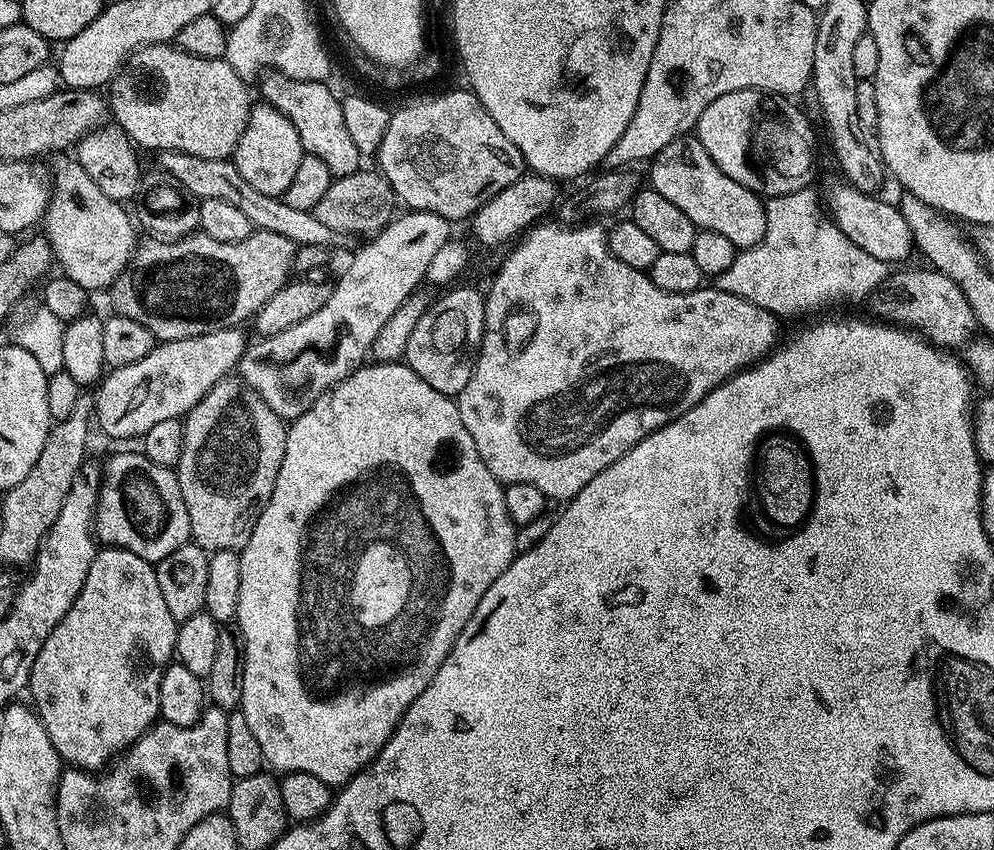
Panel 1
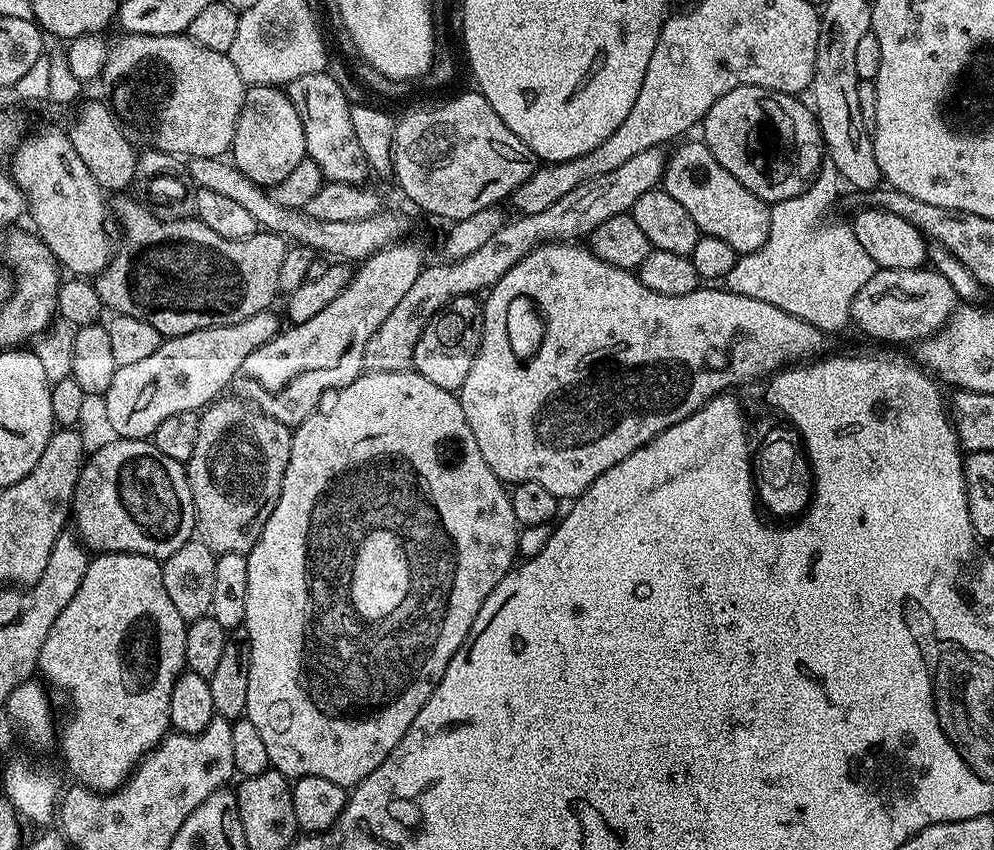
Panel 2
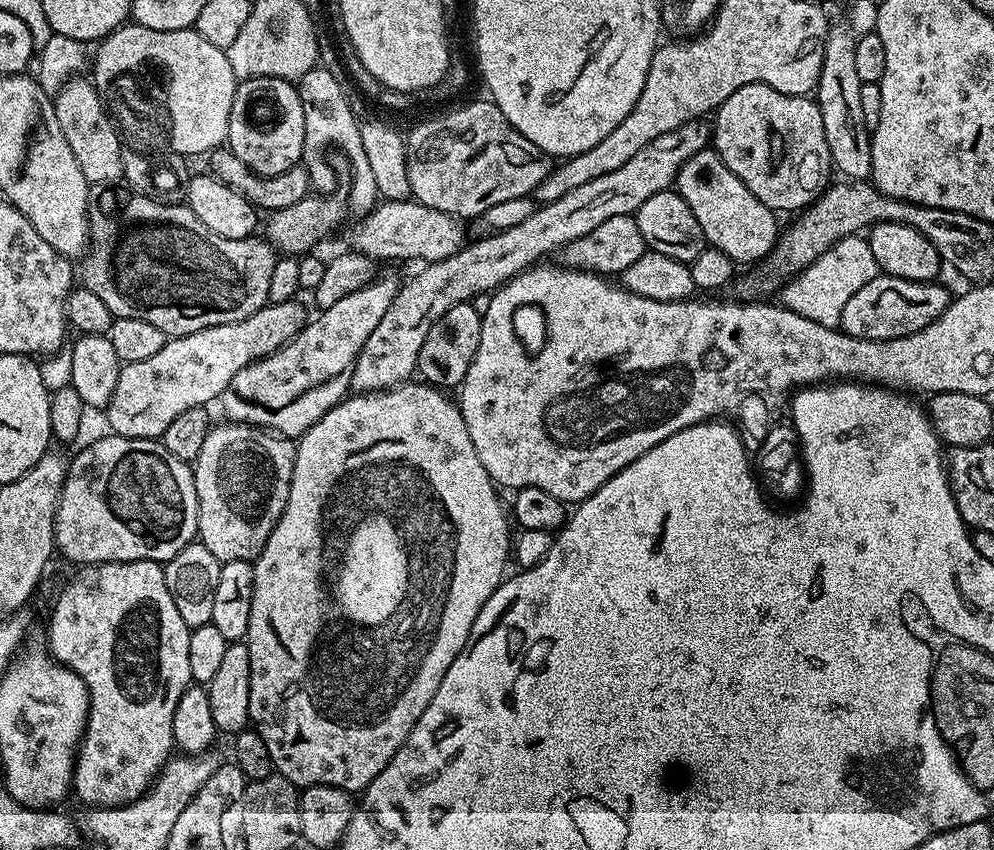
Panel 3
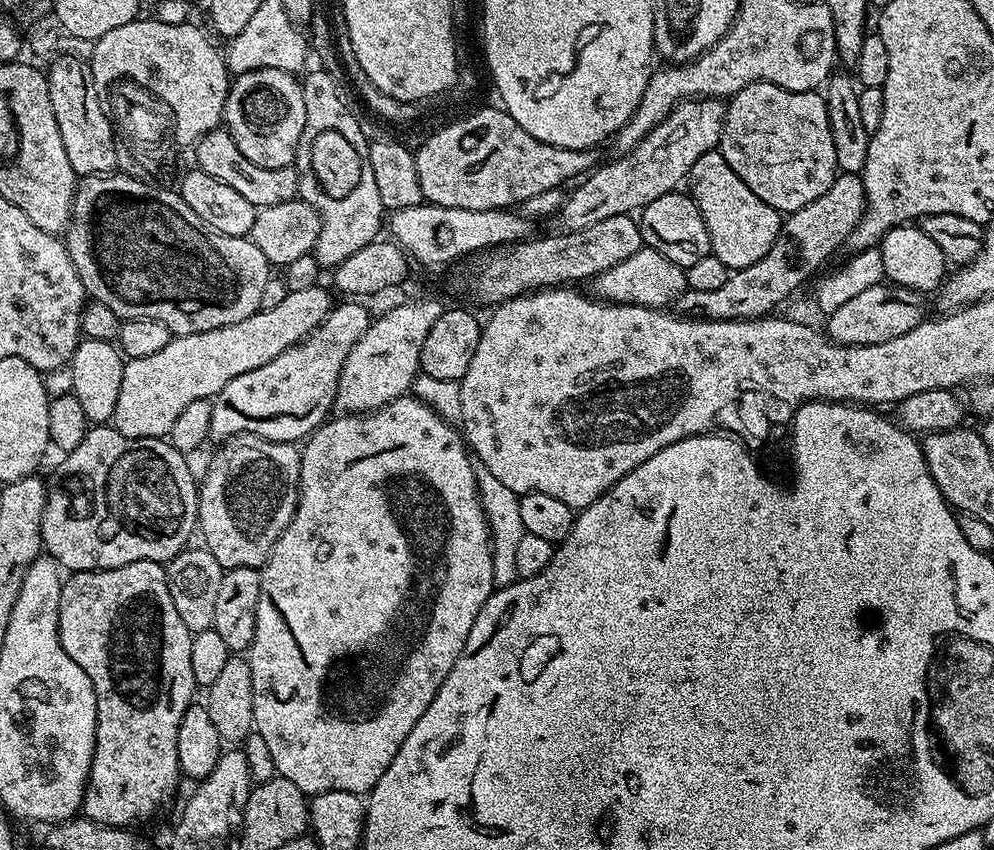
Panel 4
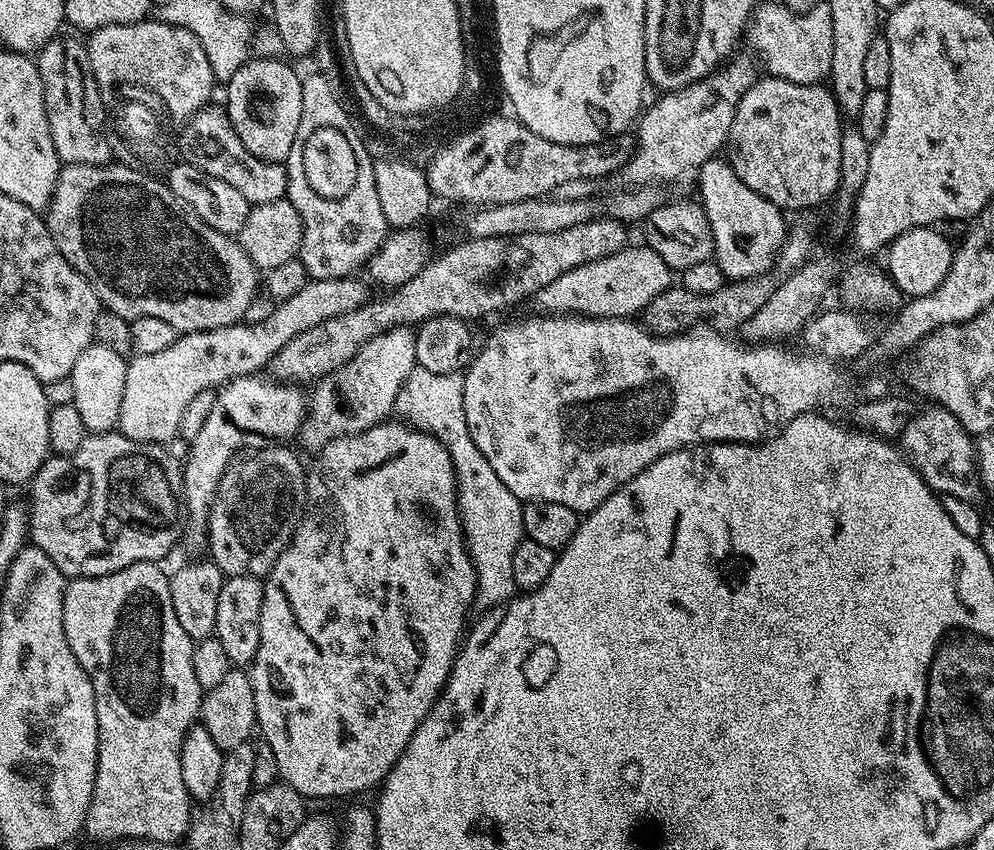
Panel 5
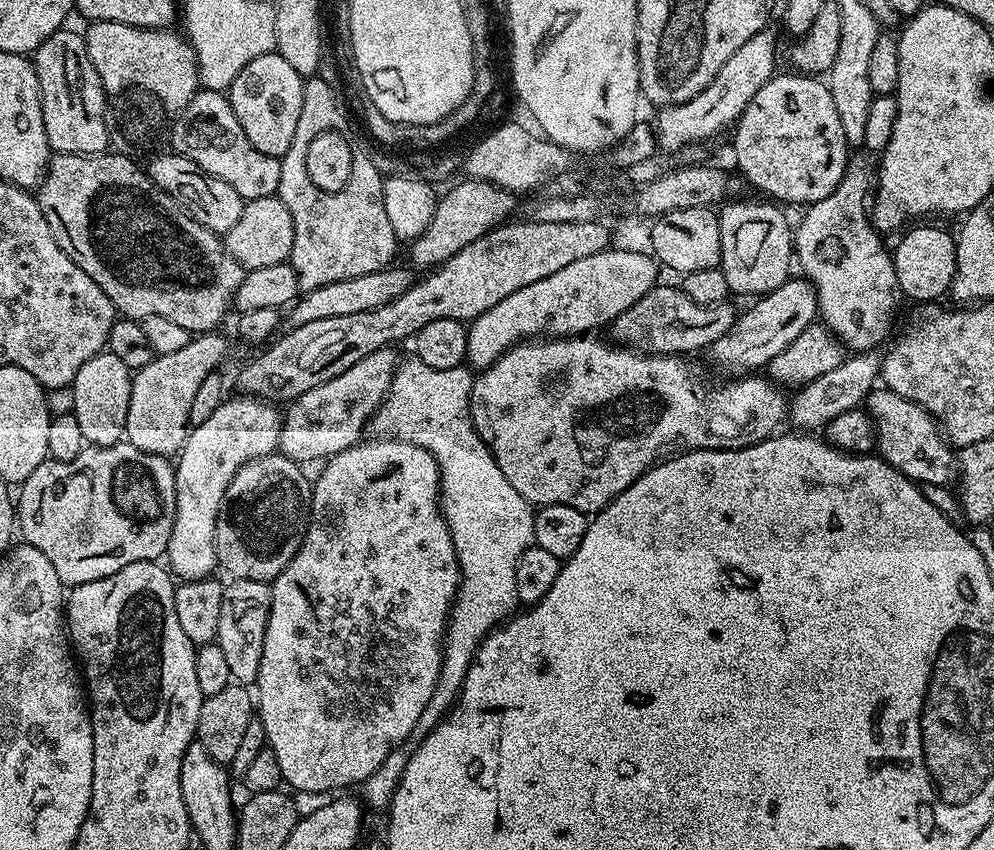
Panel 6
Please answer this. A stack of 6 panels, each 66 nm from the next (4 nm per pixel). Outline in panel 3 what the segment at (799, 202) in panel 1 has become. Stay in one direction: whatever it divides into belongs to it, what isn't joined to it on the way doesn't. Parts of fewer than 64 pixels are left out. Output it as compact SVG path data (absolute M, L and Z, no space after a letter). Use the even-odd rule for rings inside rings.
M860 234L846 236L783 285L782 304L802 318L836 328L842 318L842 310L846 310L846 302L850 302L850 298L854 298L854 294L858 294L866 282L879 275L880 267L878 262L874 262L874 250L870 250L867 239Z

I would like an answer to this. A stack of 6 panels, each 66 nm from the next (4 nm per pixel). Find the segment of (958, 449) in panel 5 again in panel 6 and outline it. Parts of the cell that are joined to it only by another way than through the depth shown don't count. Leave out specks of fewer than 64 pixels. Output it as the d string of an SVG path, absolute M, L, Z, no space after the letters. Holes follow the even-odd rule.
M883 386L873 387L868 393L866 411L874 425L874 444L880 459L909 476L917 484L951 485L958 476L958 456L946 439L936 417L926 409L894 394Z

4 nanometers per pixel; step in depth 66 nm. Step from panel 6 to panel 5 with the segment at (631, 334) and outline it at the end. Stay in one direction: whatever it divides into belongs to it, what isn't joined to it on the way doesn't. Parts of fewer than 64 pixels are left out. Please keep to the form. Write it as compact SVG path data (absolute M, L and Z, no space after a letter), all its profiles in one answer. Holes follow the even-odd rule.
M765 274L726 282L714 294L694 294L683 286L667 288L650 306L646 306L642 313L642 323L648 331L655 336L683 336L685 332L707 330L710 332L722 332L732 334L743 329L744 324L757 313L759 309L774 294L778 283L775 275Z

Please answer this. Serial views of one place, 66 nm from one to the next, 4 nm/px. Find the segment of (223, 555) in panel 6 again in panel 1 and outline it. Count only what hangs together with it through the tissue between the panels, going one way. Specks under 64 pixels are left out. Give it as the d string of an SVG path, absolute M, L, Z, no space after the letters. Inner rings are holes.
M229 374L219 380L186 413L183 421L182 458L174 471L182 490L182 502L186 502L186 514L190 514L191 539L209 554L218 550L235 552L250 542L250 534L254 534L254 526L266 502L270 502L270 494L274 494L274 482L282 466L282 454L286 454L288 429L285 421L260 393L236 374Z

